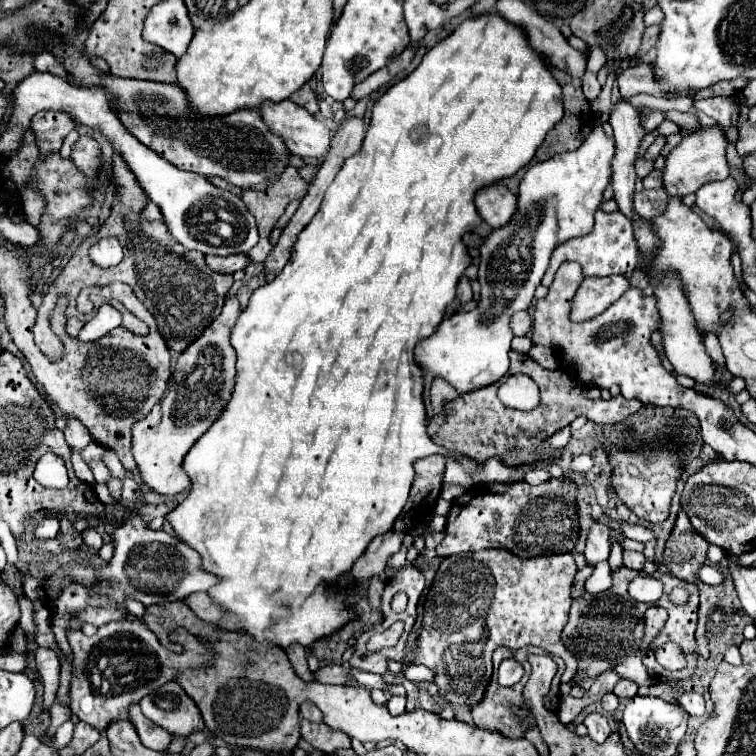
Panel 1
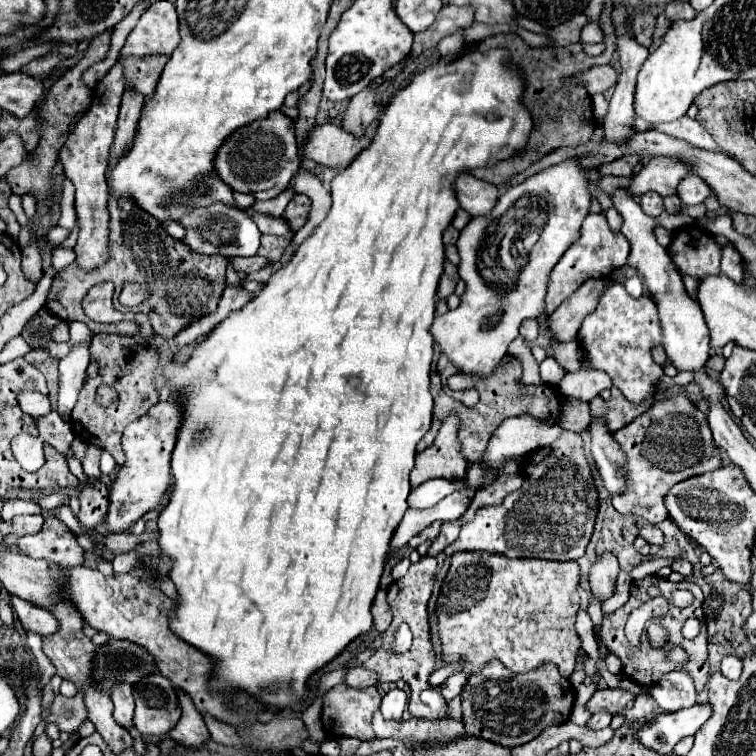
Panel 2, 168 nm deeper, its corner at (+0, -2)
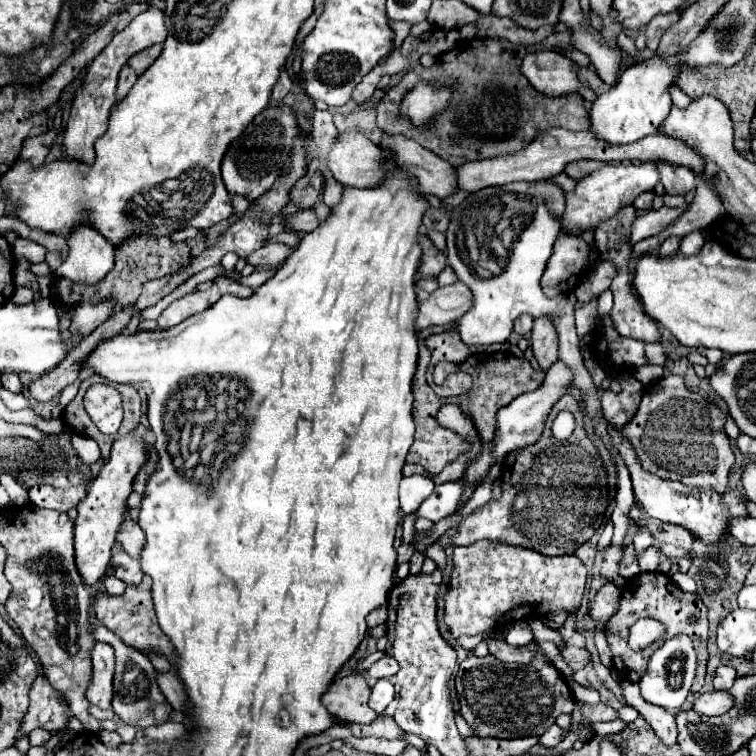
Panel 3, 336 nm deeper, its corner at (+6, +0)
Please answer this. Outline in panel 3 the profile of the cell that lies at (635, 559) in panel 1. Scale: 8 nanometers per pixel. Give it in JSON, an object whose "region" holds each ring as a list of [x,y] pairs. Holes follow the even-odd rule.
{"region":[[[650,546],[648,552],[644,552],[644,556],[640,556],[638,564],[640,564],[640,570],[642,570],[642,572],[654,572],[654,570],[658,570],[660,552],[658,552],[654,546]]]}

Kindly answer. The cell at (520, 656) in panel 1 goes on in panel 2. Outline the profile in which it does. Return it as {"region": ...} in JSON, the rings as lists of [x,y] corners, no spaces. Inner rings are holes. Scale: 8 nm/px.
{"region":[[[494,660],[486,670],[480,670],[468,678],[462,690],[464,728],[468,734],[502,744],[506,748],[522,746],[534,740],[544,728],[562,724],[570,718],[576,694],[566,678],[560,676],[558,666],[548,662],[530,672],[512,676],[502,662]]]}

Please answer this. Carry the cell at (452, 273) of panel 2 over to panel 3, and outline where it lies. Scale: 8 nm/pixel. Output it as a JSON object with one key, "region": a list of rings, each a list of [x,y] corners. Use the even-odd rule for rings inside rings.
{"region":[[[420,234],[418,242],[422,248],[422,258],[420,258],[420,266],[418,266],[420,276],[438,276],[446,266],[446,256],[436,250],[436,246],[430,242],[430,238],[426,234]]]}

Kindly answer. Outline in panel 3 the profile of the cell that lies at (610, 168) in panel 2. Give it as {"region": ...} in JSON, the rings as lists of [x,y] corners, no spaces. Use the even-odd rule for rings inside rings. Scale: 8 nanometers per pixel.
{"region":[[[578,160],[578,162],[570,162],[566,164],[564,172],[574,178],[574,180],[580,180],[580,176],[586,176],[588,172],[594,172],[596,168],[602,168],[604,164],[600,160]]]}

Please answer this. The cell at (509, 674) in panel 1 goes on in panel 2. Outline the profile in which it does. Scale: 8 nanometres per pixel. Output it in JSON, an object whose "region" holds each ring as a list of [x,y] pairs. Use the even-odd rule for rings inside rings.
{"region":[[[488,552],[454,554],[436,602],[442,660],[446,664],[456,664],[462,660],[462,672],[466,672],[468,678],[494,658],[514,674],[528,672],[544,662],[554,662],[560,668],[560,674],[570,678],[580,650],[580,638],[574,630],[576,612],[580,608],[580,596],[576,592],[578,582],[580,574],[576,562],[550,562],[532,558],[510,560],[498,554],[492,556]]]}

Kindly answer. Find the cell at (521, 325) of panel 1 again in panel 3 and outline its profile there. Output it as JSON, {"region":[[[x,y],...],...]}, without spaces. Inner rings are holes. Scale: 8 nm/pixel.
{"region":[[[528,314],[518,316],[518,318],[514,320],[514,332],[520,334],[520,336],[526,336],[526,334],[532,330],[532,322],[534,322],[534,318],[528,316]]]}

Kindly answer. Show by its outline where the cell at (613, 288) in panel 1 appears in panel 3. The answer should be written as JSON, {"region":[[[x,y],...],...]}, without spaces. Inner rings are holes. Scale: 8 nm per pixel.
{"region":[[[548,318],[534,320],[530,344],[532,344],[534,358],[538,360],[540,368],[546,372],[558,360],[558,336]]]}

